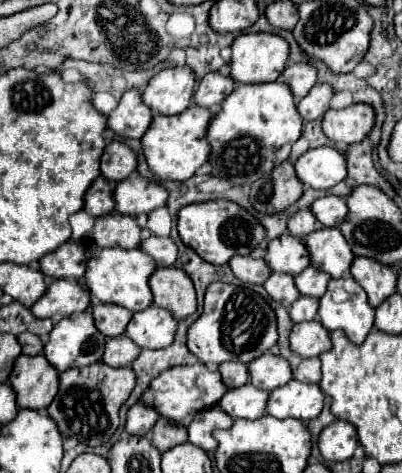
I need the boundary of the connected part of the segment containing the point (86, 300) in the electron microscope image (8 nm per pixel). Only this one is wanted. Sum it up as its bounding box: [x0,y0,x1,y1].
[31,280,91,318]

